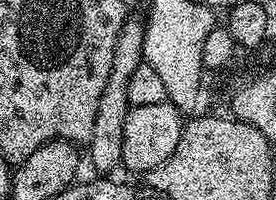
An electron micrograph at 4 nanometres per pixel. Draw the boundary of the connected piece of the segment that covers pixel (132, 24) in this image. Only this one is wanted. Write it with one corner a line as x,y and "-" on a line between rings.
128,17
123,22
123,28
117,33
117,45
113,47
113,66
109,68
109,81
105,81
105,93
101,93
101,101
97,101
97,121
93,129
93,138
89,144
91,163
96,172
111,173
123,161
123,142
125,141
125,117
131,111
129,101
129,81
144,60
145,45
144,20

